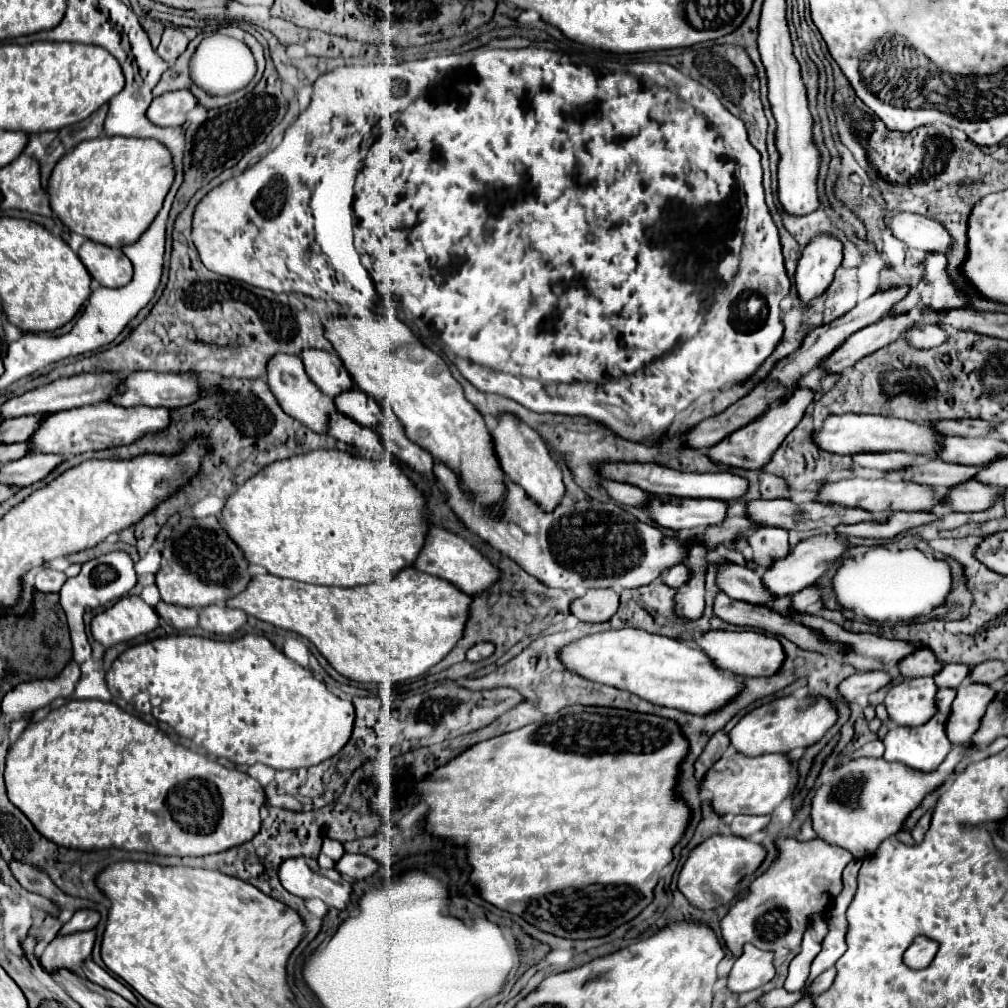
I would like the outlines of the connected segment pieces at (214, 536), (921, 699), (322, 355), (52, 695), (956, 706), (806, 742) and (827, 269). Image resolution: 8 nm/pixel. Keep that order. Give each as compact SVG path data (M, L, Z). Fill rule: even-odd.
M209 515L203 519L185 517L173 527L171 535L173 537L169 537L165 541L165 547L161 551L163 559L161 559L161 567L155 575L161 599L165 603L183 605L183 607L205 607L205 605L213 605L213 603L225 603L229 597L233 597L233 591L235 591L235 595L245 591L245 587L251 581L251 575L247 571L249 561L245 559L245 555L241 555L241 549L237 547L237 543L233 543L233 539L229 539L229 535L225 535L225 529L221 527L221 517L217 517L217 515Z
M931 677L903 679L893 685L885 697L889 721L897 725L921 725L935 715L937 687Z
M305 349L299 357L305 365L307 375L321 389L323 395L335 397L341 391L347 391L353 387L349 373L345 371L341 359L337 357L337 353L333 349L331 351Z
M71 661L63 673L55 679L41 679L41 681L29 681L19 683L13 691L9 691L3 697L3 715L5 721L11 723L21 713L33 713L45 705L49 705L57 697L69 697L73 693L73 687L77 685L81 677L79 665Z
M961 683L957 687L957 697L953 701L953 711L947 719L947 735L953 745L965 743L979 727L981 713L987 709L987 705L993 701L995 691L987 685L975 685L975 683Z
M781 697L773 699L761 707L755 707L739 719L739 723L729 731L729 743L737 753L757 757L765 753L787 753L797 747L809 747L817 743L827 729L837 721L837 711L825 697Z
M821 235L815 237L805 249L803 255L797 263L797 273L795 273L795 287L797 295L803 303L811 303L833 281L835 269L841 265L843 259L843 245L841 241Z

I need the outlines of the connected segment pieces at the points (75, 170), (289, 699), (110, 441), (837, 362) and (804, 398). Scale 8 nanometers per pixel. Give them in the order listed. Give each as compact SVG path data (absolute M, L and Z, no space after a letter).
M97 137L79 143L51 171L47 195L63 225L101 245L123 247L135 243L151 225L173 183L173 163L167 147L155 139Z
M195 635L157 637L125 649L105 677L113 697L123 697L137 711L171 725L177 735L189 737L207 753L227 757L237 765L263 763L273 769L313 767L345 747L355 721L351 701L333 695L309 669L285 657L261 635L245 635L235 641L215 641Z
M111 403L83 405L69 411L57 411L45 415L37 431L29 437L29 453L55 453L55 455L79 455L85 451L99 451L117 445L129 445L149 431L161 431L171 423L169 409L163 407L119 407Z
M897 315L897 317L883 317L881 321L857 331L837 351L833 351L833 355L827 357L825 371L841 373L853 367L865 355L897 341L905 333L905 329L911 327L913 323L915 321L909 319L907 315Z
M799 387L795 389L789 397L785 397L781 403L775 403L769 407L761 417L753 419L753 423L737 429L729 437L725 437L721 443L713 445L707 453L715 463L723 465L733 465L733 467L743 467L743 469L761 469L773 455L773 451L781 445L781 441L795 429L795 425L801 421L805 415L807 407L813 403L813 389L809 387Z

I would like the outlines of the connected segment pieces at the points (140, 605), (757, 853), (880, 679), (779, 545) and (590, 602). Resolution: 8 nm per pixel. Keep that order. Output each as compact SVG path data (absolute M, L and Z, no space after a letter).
M123 597L109 609L97 613L91 621L91 633L103 647L129 641L149 633L159 625L159 617L141 597Z
M713 835L695 849L691 849L679 873L677 887L695 907L713 909L717 905L731 901L741 877L753 873L763 859L765 859L765 849L759 843L741 839L737 835Z
M869 671L869 673L853 673L851 677L843 679L837 687L839 695L843 695L849 703L856 703L862 709L870 707L867 703L869 693L879 691L883 685L887 685L891 677L885 671Z
M759 527L751 537L749 545L753 549L753 561L765 569L769 563L775 563L777 559L789 555L789 543L787 543L787 531L779 527Z
M589 589L583 597L575 599L571 613L581 621L601 623L615 615L619 607L619 595L613 589Z

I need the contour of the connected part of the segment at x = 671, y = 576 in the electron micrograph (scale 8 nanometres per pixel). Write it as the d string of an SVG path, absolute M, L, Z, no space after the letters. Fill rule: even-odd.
M675 565L671 567L669 571L663 573L663 581L669 585L669 587L685 587L685 583L689 583L689 569L685 565Z

